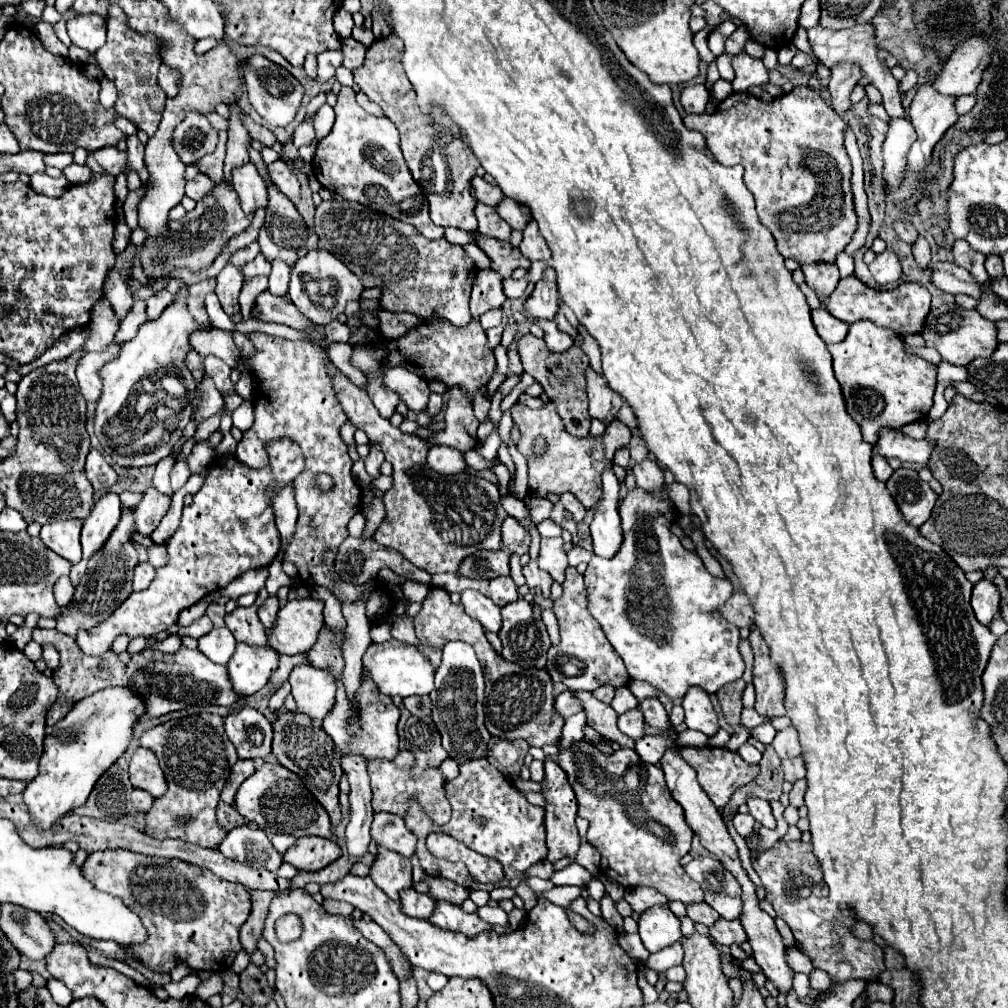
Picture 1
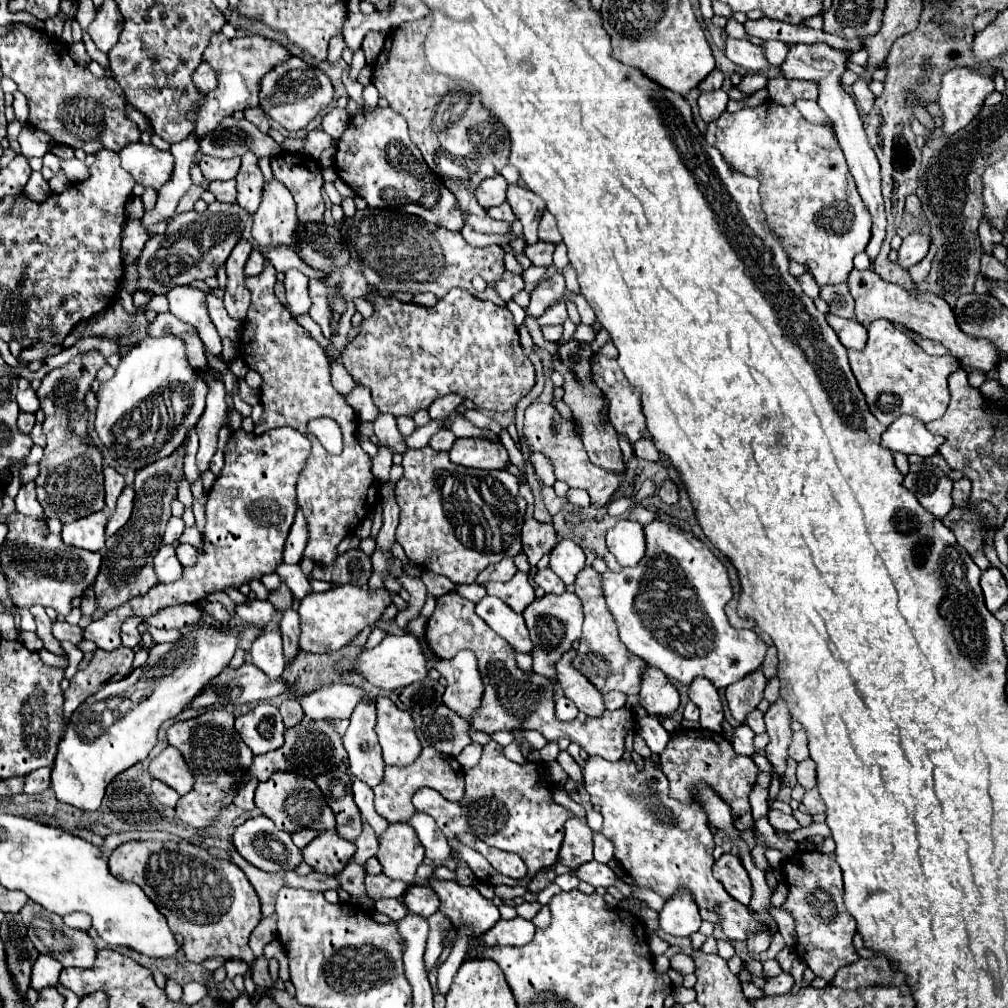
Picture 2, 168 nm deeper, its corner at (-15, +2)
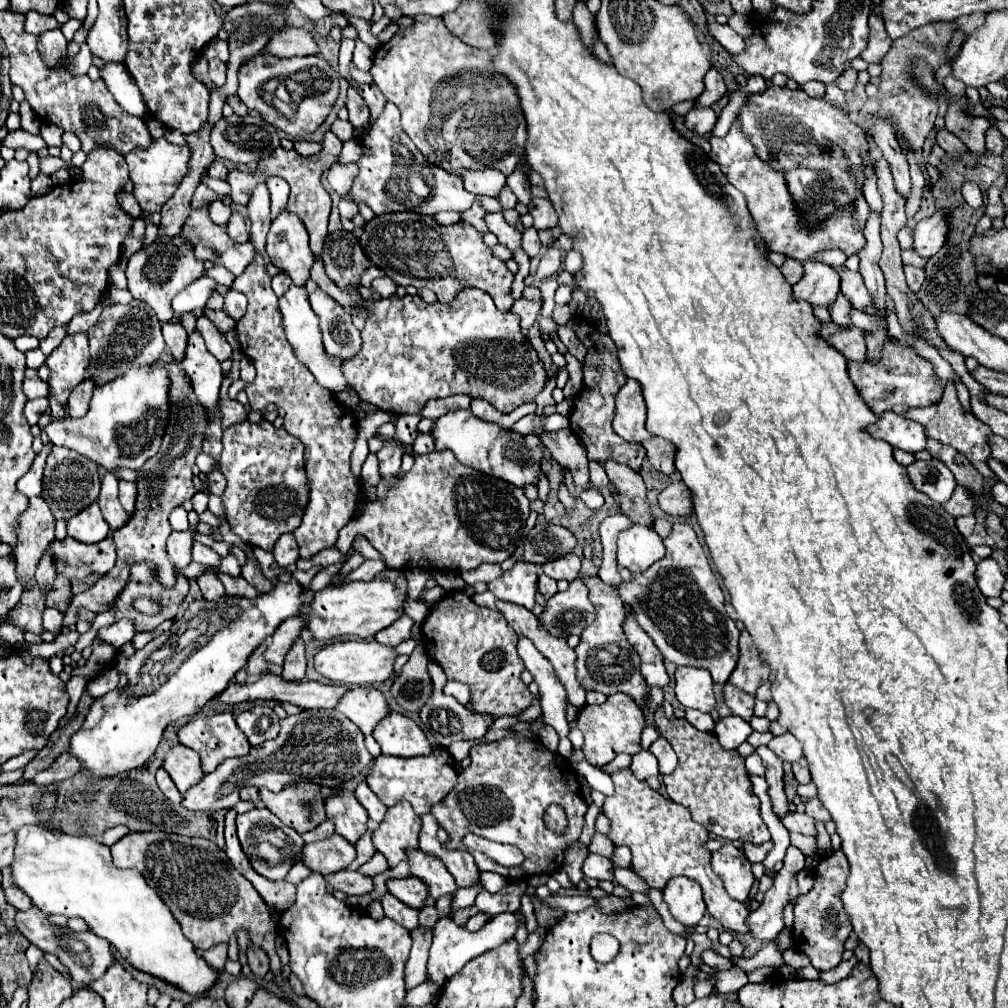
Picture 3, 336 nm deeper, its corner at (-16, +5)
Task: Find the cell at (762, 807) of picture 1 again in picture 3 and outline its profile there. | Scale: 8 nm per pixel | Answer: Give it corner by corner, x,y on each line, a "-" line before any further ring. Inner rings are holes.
788,813
784,819
782,819
784,827
788,831
796,831
796,833
802,833
802,835
810,835
810,837
816,837
818,831
816,831
816,821
806,815
806,813

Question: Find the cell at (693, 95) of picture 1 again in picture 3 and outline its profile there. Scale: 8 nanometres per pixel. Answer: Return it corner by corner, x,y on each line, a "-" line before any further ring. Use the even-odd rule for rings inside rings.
706,107
706,109
690,109
688,115
684,117
684,125
688,129
692,129
694,133
698,133
698,135
706,135
716,125
716,113
710,107

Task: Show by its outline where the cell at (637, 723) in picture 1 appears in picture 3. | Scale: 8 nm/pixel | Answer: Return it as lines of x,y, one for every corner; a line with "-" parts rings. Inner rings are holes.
658,737
658,739
652,743
650,751
652,751
652,753
656,755
656,759
658,759
660,775
670,775
670,773
674,771
674,767
676,767
676,753
674,753
674,749
670,747
670,743
668,743
664,737

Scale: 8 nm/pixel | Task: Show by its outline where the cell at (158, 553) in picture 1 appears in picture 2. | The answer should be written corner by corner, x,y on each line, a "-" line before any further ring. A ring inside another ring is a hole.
179,544
177,546
177,558
183,566
193,566
195,564
195,548
191,544

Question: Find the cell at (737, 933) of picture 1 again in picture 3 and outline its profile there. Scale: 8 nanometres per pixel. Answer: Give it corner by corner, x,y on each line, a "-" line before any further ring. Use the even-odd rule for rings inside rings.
622,769
618,773
612,773
612,781
616,785
614,797
608,797
604,801
602,813
610,819
612,829
608,833
610,841
614,845
626,845
632,851
632,865
634,871
656,889
664,889
670,877
686,875
700,883
704,891
704,901
708,905
710,915
722,923
724,929
730,929
734,933
748,933
748,907
736,899
732,899
718,875
710,867
710,851
704,849
704,841
708,839
708,833
704,827
700,827
690,815
688,809
682,805
676,805
662,793
656,793
648,787
646,781
638,781
630,769

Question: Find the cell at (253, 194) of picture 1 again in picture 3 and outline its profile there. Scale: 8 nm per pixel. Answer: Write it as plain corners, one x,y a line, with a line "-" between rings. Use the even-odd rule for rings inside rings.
282,211
268,231
266,253
270,261
286,273
294,285
304,287
310,279
310,267
314,263
314,255
308,247
308,231
296,215

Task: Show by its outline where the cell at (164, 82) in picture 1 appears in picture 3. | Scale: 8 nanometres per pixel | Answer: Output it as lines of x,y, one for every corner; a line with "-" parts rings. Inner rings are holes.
218,59
208,61
208,76
217,87
221,87
225,84
226,74
226,63
222,63
222,61

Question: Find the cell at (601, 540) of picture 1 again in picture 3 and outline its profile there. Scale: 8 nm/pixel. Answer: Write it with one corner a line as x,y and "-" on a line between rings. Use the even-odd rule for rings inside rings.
632,525
618,537
618,563
632,573
646,571
652,563
660,561
664,553
662,539
650,527

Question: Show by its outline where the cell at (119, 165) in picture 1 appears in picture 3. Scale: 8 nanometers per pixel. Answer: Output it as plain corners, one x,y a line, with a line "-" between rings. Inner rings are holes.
162,137
162,139
156,139
152,147
148,147
148,151
136,149
126,155
126,163
130,169
130,181
134,183
132,195
136,197
142,211
148,211
148,213
160,211
162,205
174,195
178,183
188,171
190,153
192,153
190,145
172,145

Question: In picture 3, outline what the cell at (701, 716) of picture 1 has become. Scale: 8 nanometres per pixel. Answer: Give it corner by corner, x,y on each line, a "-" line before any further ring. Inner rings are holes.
678,667
676,669
676,699
686,709
698,709
710,713
714,709
712,677
708,671
696,667

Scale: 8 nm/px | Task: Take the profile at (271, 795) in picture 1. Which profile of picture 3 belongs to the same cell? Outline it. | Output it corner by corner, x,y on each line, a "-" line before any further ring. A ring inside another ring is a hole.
300,783
280,793
260,789
260,799
282,823
296,829
300,835
312,831
326,819
324,795
316,783

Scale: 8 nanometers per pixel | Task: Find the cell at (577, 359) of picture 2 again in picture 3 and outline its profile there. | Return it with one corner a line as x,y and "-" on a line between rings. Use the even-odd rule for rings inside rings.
616,461
604,463
604,469
610,477
610,483
616,489
614,499
620,505
620,511
626,513
632,523
652,527
654,517
650,513
650,505
646,499
646,485
642,477
630,467
616,463

